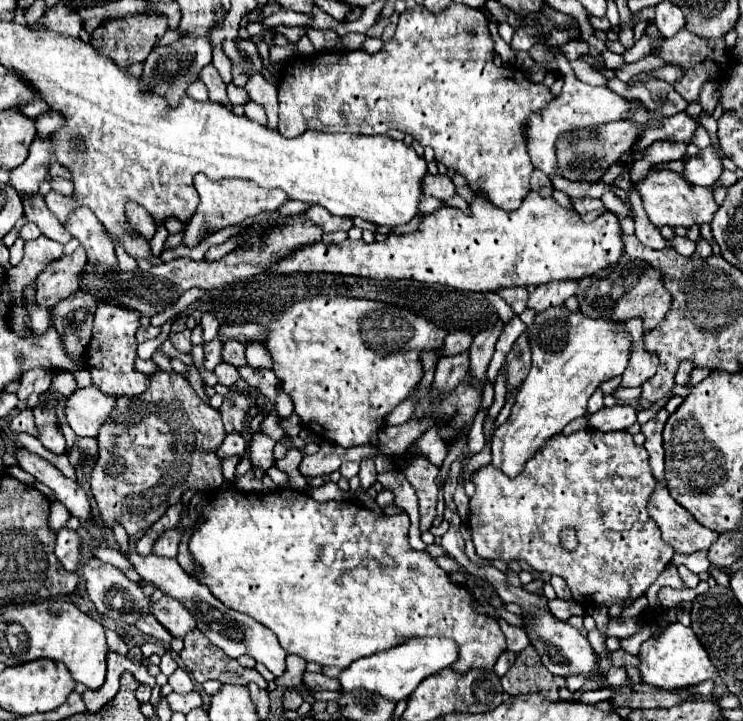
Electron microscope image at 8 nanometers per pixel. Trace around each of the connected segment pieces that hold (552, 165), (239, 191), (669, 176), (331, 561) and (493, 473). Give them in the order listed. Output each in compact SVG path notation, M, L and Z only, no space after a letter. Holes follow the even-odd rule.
M549 47L555 55L555 63L559 71L565 77L565 87L557 99L553 99L541 113L533 113L527 121L527 147L529 147L529 157L535 165L535 169L541 169L545 175L557 175L557 157L555 157L555 141L561 133L577 129L577 127L595 127L611 121L619 121L625 113L633 113L635 107L629 99L617 95L609 87L593 87L581 83L573 69L571 63L563 53L559 53L557 47Z
M203 173L195 177L195 189L199 191L201 201L183 233L185 247L195 247L201 241L201 233L205 233L205 229L209 229L209 233L215 233L223 227L239 225L245 219L251 219L263 211L275 211L289 201L289 197L281 193L281 189L261 189L259 185L253 185L253 181L233 181L233 179L209 181L209 177L205 177Z
M651 171L643 181L637 183L637 191L641 193L643 207L655 227L663 227L663 225L691 227L695 223L711 223L713 213L719 207L711 187L695 187L673 171L659 171L659 173Z
M219 489L219 491L211 491L207 497L209 497L209 503L203 509L205 521L197 527L197 531L189 539L191 555L203 567L203 575L199 577L199 581L203 585L207 585L211 589L211 593L219 601L223 601L229 609L247 613L255 621L259 621L267 629L271 629L287 653L301 655L305 661L315 661L319 665L335 665L339 669L345 669L355 659L359 659L363 655L373 655L373 653L391 649L391 647L401 645L403 641L409 641L415 637L449 637L457 643L457 649L459 649L459 657L451 665L451 669L457 673L467 673L469 669L493 669L499 655L505 651L505 635L503 635L497 619L479 613L473 605L475 601L473 601L471 593L465 587L453 583L449 579L449 575L433 561L431 555L427 555L425 551L411 549L409 539L407 539L407 531L409 531L407 513L381 515L377 511L359 507L349 501L319 503L319 501L311 499L307 493L295 491L295 489L275 489L273 493L245 493L239 489L229 489L229 491Z
M583 429L571 435L559 433L529 459L523 473L515 479L509 479L491 465L481 467L475 473L477 491L469 503L469 527L473 531L475 551L483 559L523 559L539 573L563 577L573 599L583 607L621 605L627 609L635 599L645 595L673 559L673 549L665 545L661 531L653 525L653 519L645 509L653 485L655 479L649 467L649 453L645 447L635 445L627 431L593 433L593 429ZM565 529L577 533L575 551L567 551L561 543L561 533Z

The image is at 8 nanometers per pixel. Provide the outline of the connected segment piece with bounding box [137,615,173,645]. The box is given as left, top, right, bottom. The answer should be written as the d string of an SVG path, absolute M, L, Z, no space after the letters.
M147 615L145 619L139 619L137 621L137 629L141 629L143 633L147 633L147 635L159 639L159 641L163 641L165 645L169 645L173 641L173 635L153 615Z

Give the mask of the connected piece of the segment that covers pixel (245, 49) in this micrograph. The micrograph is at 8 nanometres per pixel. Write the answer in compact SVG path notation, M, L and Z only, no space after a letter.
M225 39L223 41L223 53L233 63L233 83L237 87L245 87L247 79L255 71L263 71L263 59L257 53L257 45L247 39Z

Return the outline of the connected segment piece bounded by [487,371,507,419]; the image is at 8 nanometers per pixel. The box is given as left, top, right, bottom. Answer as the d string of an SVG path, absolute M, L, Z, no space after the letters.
M499 371L494 386L494 402L488 410L487 418L495 419L503 408L507 393L506 387L506 374L502 371Z

